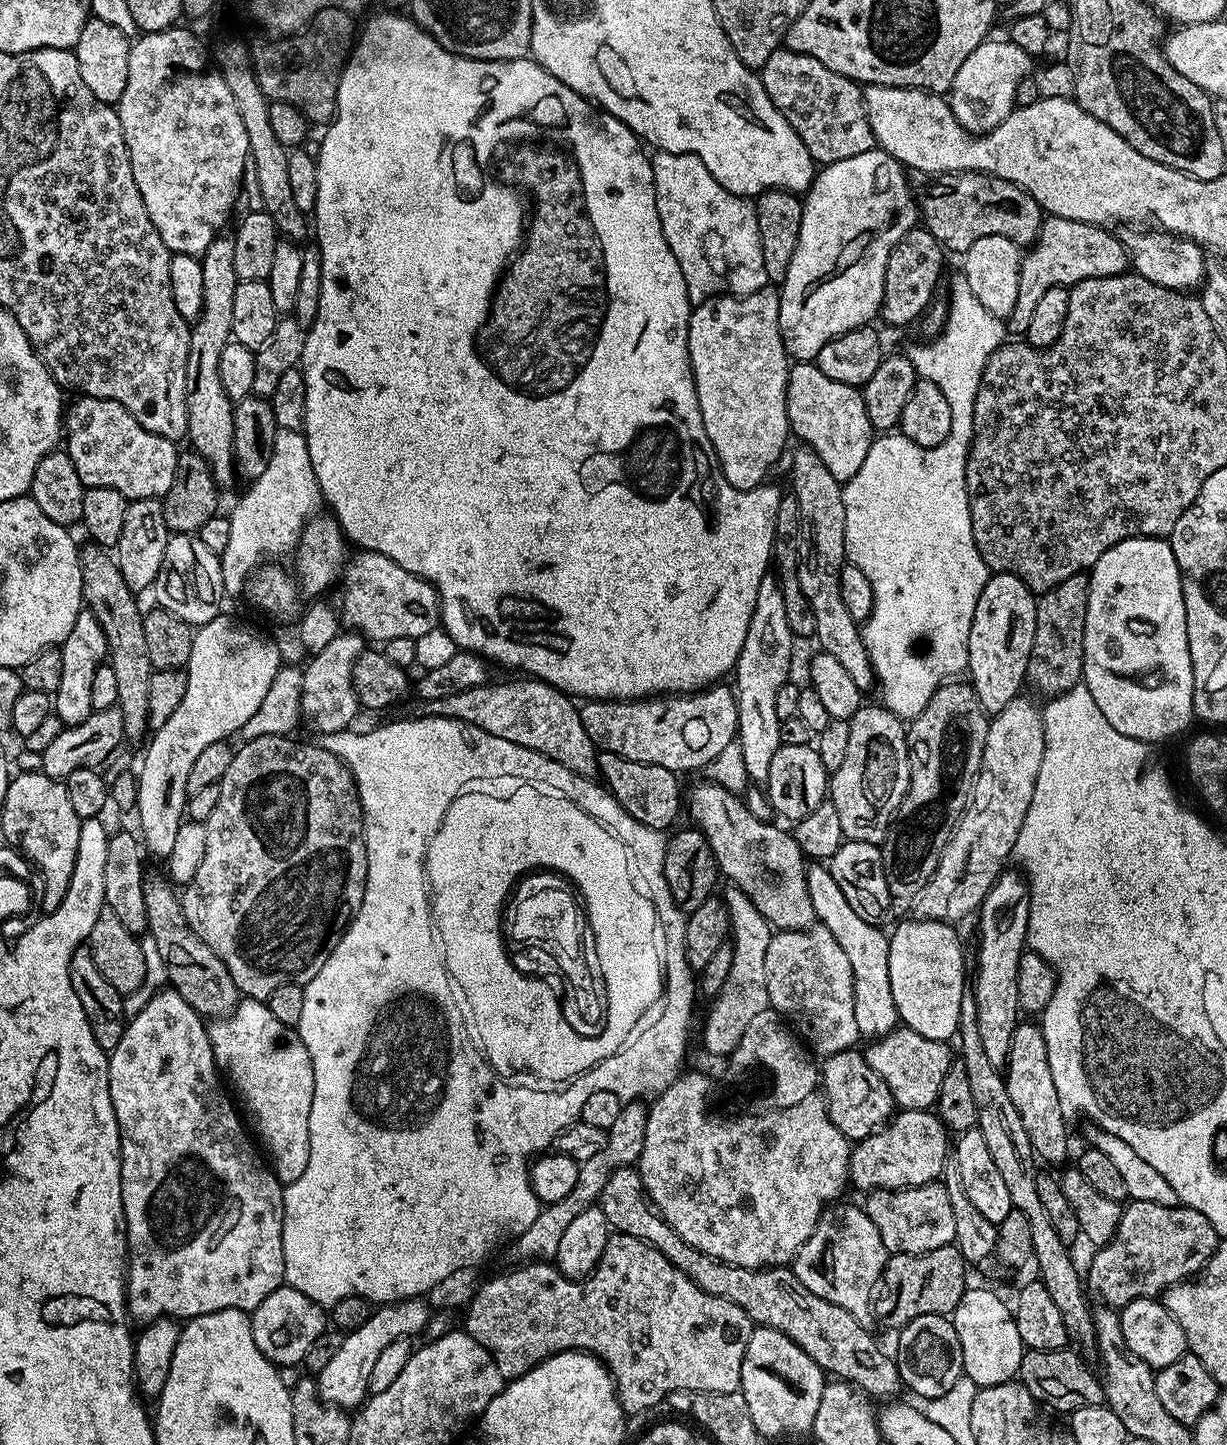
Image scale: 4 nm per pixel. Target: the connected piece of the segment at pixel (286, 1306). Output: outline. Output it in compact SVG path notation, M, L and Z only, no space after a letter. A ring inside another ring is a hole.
M287 1286L274 1290L257 1308L252 1309L250 1315L258 1350L262 1350L264 1357L277 1366L299 1365L314 1340L326 1329L325 1309L306 1298L302 1290Z

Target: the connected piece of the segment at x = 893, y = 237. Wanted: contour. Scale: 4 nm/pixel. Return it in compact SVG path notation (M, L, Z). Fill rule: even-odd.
M879 147L871 148L866 154L854 154L854 158L842 158L842 162L825 164L817 171L816 179L803 197L798 247L794 258L790 258L790 270L786 270L786 278L778 288L780 333L784 349L793 361L815 361L826 342L877 319L890 250L918 224L918 200L908 189L904 175L904 165Z

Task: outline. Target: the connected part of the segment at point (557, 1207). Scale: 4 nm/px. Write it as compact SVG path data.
M628 1102L621 1107L618 1119L614 1126L606 1129L604 1145L591 1158L579 1161L580 1169L575 1185L571 1187L570 1194L552 1203L545 1203L540 1209L538 1218L526 1226L526 1230L515 1237L516 1240L509 1250L508 1256L512 1262L548 1262L558 1254L558 1246L562 1243L562 1233L570 1221L578 1218L582 1210L593 1207L599 1201L603 1187L614 1170L619 1168L631 1168L640 1159L642 1142L646 1138L646 1118L648 1108L640 1102Z

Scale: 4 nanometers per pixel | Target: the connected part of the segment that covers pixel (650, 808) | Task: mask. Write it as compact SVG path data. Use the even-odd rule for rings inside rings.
M596 752L596 771L605 788L630 814L630 818L638 818L640 824L651 828L668 830L672 823L682 816L681 777L675 772L666 770L666 766L650 766L646 762L630 762L630 758L622 758L618 754Z

